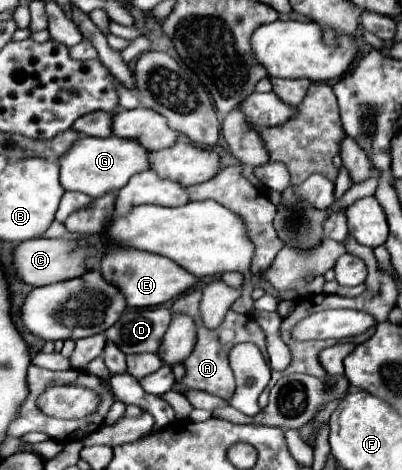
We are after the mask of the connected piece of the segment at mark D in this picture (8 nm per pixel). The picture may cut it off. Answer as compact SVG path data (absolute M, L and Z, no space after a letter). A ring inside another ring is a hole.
M128 308L104 336L124 352L156 352L172 314L168 308Z

